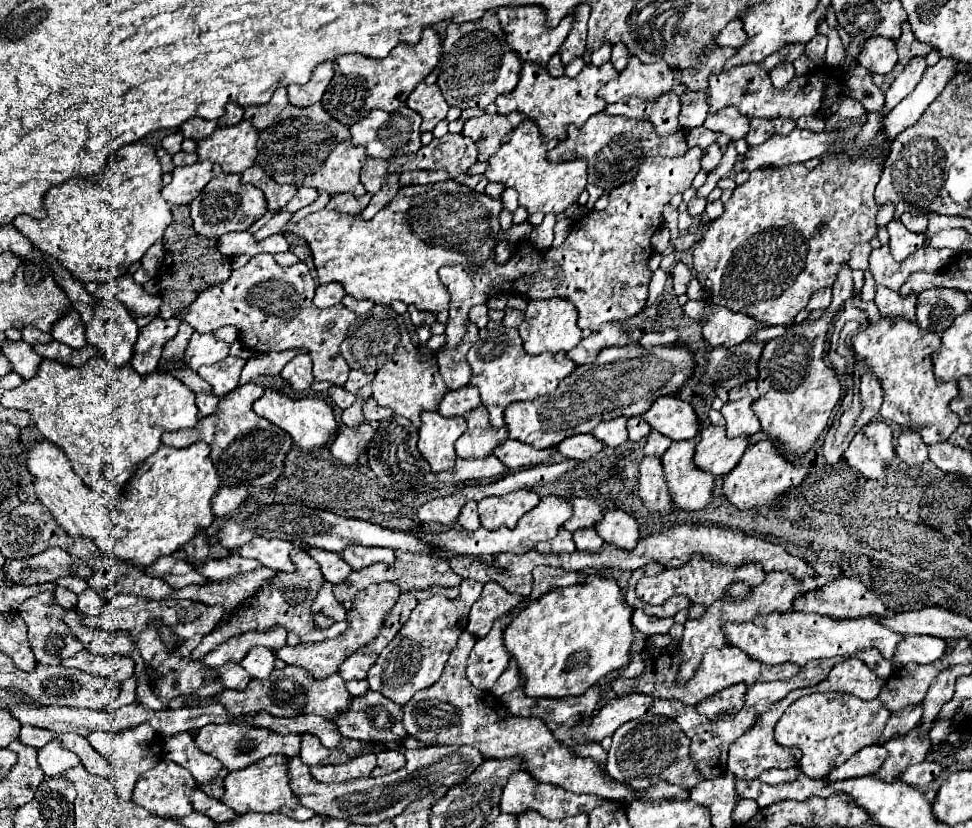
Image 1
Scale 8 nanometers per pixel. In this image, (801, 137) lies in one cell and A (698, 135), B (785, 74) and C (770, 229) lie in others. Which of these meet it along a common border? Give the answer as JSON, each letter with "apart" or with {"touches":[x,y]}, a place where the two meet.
{"A":"apart","B":"apart","C":{"touches":[776,167]}}

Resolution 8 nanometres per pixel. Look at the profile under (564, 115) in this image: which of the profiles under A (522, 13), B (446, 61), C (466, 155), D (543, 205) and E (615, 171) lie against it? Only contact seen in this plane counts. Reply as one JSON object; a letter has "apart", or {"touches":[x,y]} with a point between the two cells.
{"A":{"touches":[534,62]},"B":{"touches":[514,87]},"C":"apart","D":{"touches":[538,129]},"E":{"touches":[577,126]}}

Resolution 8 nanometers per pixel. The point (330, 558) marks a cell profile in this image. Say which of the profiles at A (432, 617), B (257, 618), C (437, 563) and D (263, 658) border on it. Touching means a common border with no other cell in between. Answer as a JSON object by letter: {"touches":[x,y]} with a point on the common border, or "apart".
{"A":"apart","B":{"touches":[314,560]},"C":{"touches":[344,579]},"D":"apart"}

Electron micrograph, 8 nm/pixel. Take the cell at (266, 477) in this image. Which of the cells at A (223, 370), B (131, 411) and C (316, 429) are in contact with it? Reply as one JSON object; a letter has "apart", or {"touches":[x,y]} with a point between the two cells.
{"A":{"touches":[230,391]},"B":{"touches":[177,430]},"C":{"touches":[270,420]}}

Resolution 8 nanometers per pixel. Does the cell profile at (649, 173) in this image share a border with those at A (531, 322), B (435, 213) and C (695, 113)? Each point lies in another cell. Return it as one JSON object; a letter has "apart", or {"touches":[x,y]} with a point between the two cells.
{"A":{"touches":[567,301]},"B":{"touches":[457,264]},"C":"apart"}

